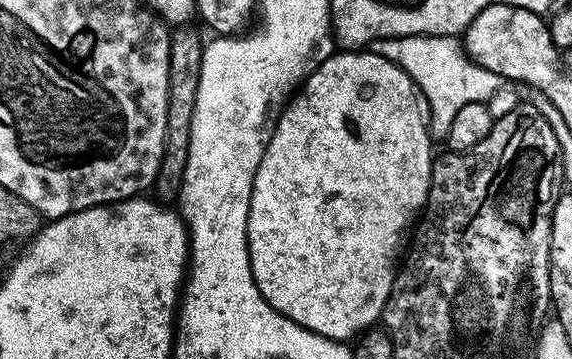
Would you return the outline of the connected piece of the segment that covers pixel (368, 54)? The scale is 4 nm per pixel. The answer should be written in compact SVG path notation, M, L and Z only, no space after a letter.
M371 49L340 50L330 55L316 71L312 71L292 94L287 106L280 113L271 140L267 142L267 148L261 157L261 165L257 165L257 173L253 177L247 218L247 252L251 262L251 272L263 300L273 309L277 309L277 313L281 313L286 319L292 319L298 327L317 333L323 339L351 341L368 330L374 324L371 322L374 319L376 322L382 316L383 306L386 305L389 293L395 284L395 272L400 266L401 256L405 251L403 238L406 237L410 227L412 230L413 224L427 206L433 162L431 146L433 140L429 130L429 115L421 102L421 96L409 73L393 61L379 56Z

